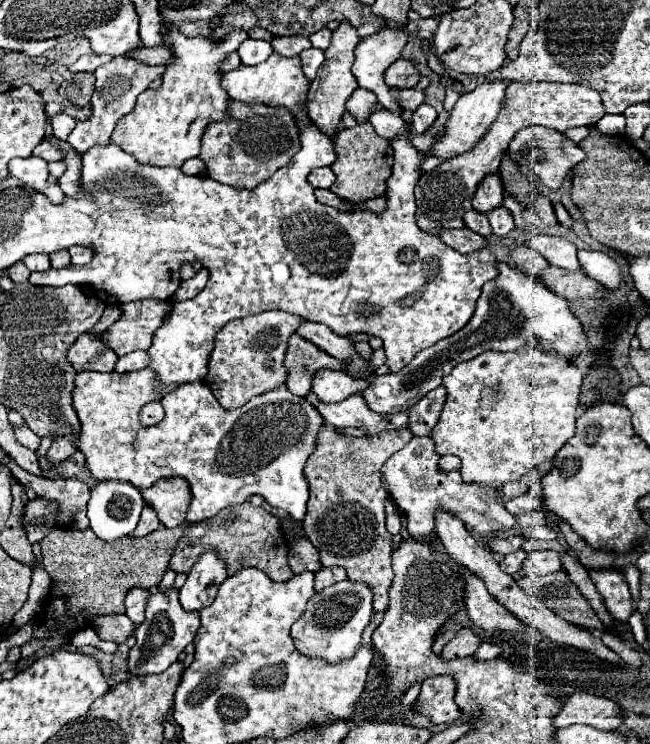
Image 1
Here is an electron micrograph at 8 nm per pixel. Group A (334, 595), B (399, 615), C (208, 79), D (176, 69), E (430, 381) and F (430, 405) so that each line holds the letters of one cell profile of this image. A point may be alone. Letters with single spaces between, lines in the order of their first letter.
A
B
C D
E
F

